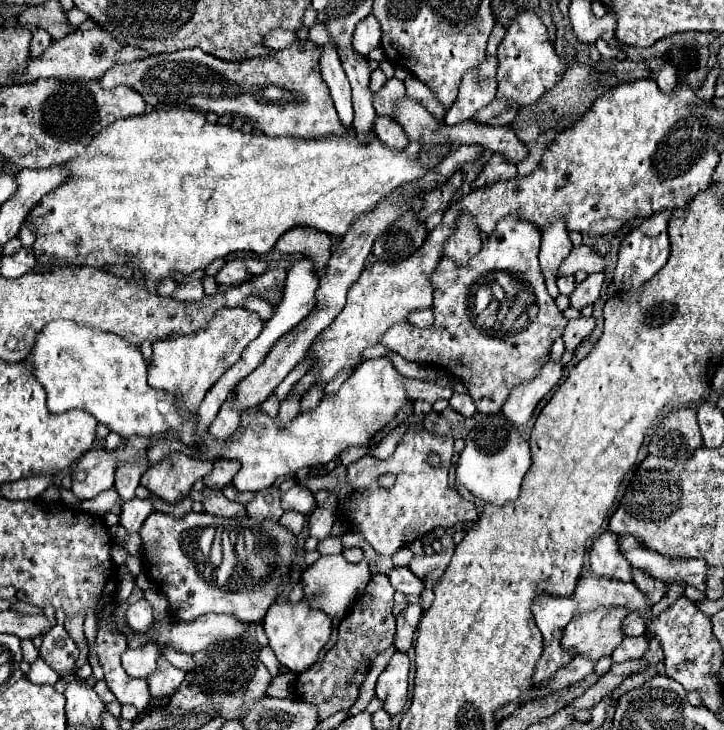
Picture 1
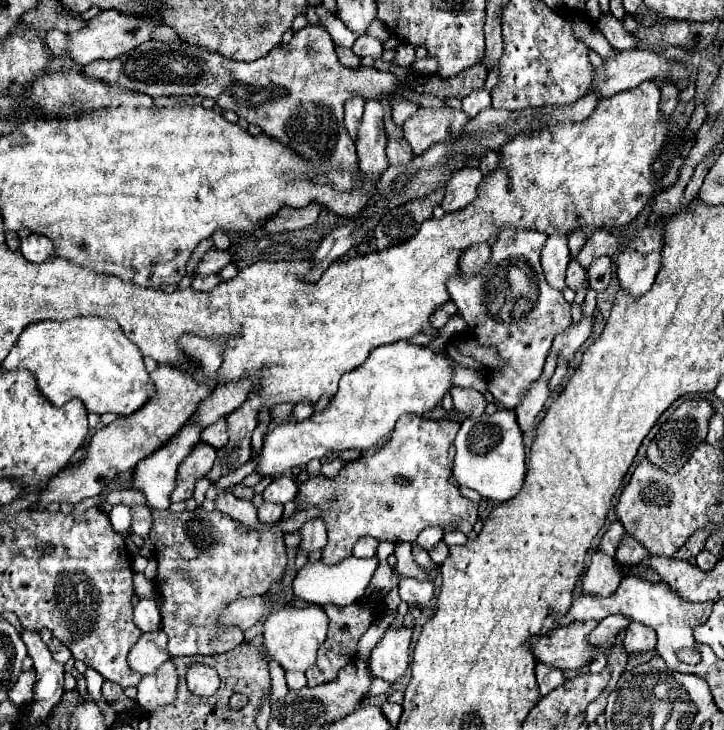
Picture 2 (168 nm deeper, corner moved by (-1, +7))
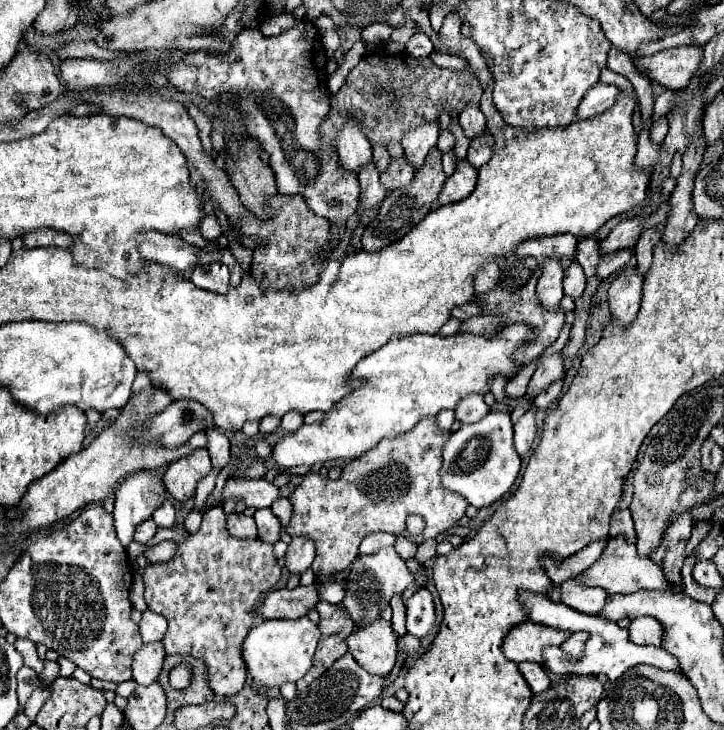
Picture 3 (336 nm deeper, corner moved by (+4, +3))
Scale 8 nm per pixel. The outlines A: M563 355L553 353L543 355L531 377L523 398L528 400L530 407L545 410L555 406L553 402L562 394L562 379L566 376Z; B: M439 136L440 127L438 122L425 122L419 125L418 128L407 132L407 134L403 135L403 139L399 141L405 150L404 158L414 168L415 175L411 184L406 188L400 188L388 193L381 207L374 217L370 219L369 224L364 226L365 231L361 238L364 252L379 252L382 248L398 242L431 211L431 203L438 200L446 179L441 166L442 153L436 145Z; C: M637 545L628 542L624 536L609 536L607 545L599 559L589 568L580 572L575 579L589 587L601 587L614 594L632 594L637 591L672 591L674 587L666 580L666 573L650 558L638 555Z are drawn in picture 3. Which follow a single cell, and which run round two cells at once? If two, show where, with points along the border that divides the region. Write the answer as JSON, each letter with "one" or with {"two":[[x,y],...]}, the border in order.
{"A":{"two":[[561,380],[557,379],[545,387],[532,400],[534,406]]},"B":{"two":[[436,145],[426,154],[422,165],[415,171]]},"C":"one"}

